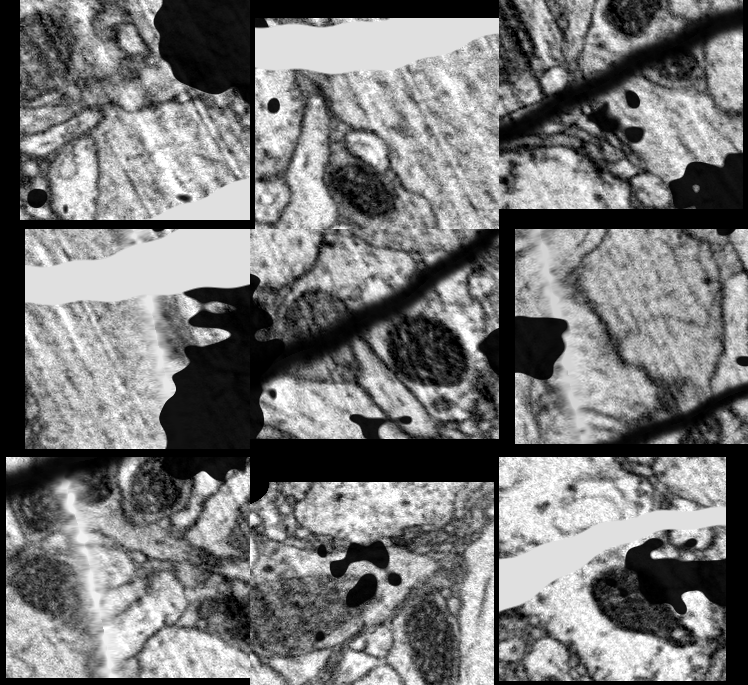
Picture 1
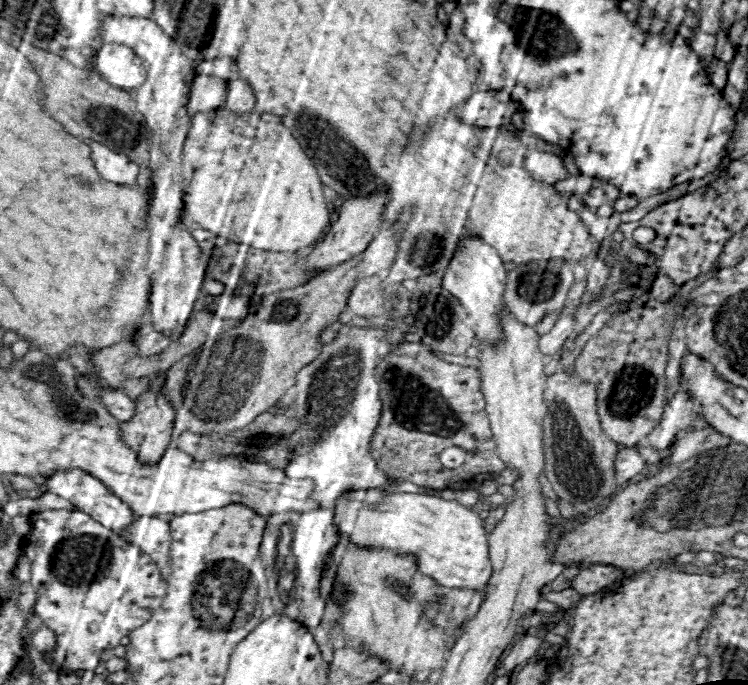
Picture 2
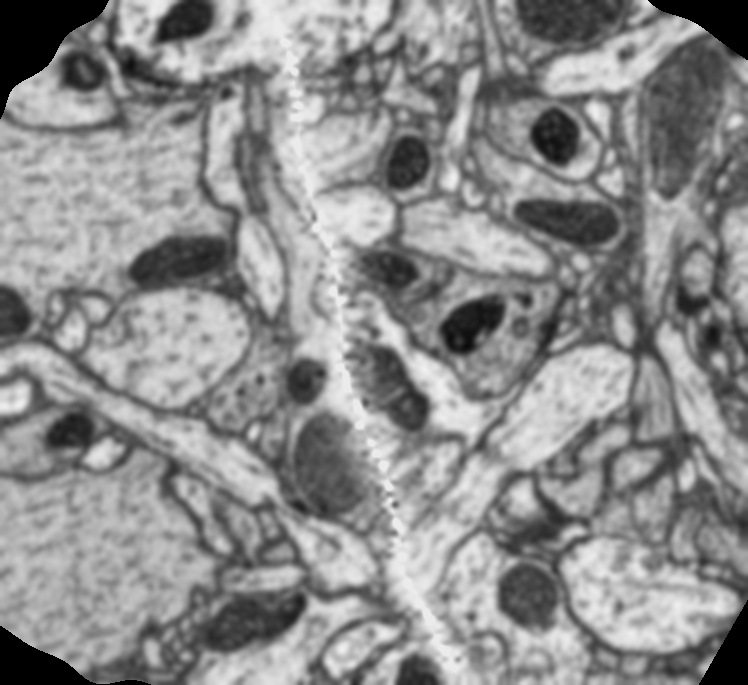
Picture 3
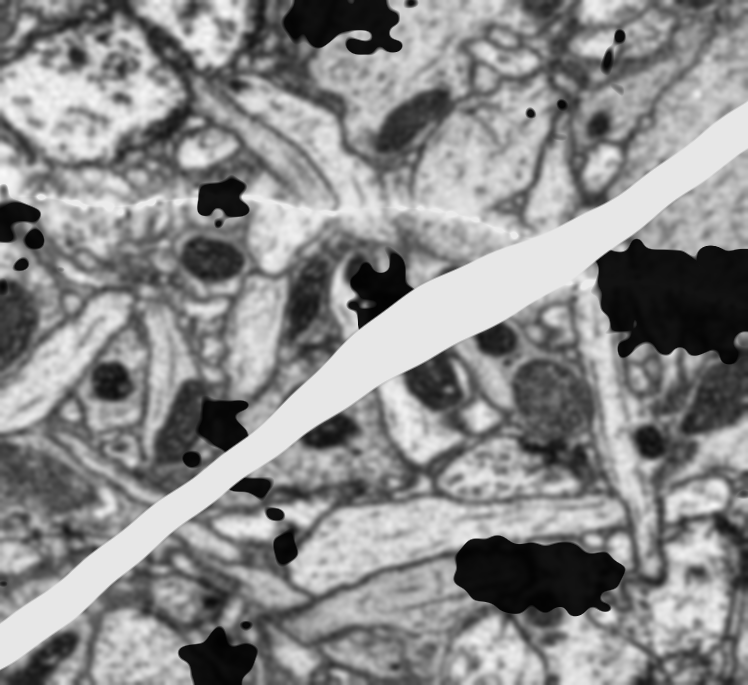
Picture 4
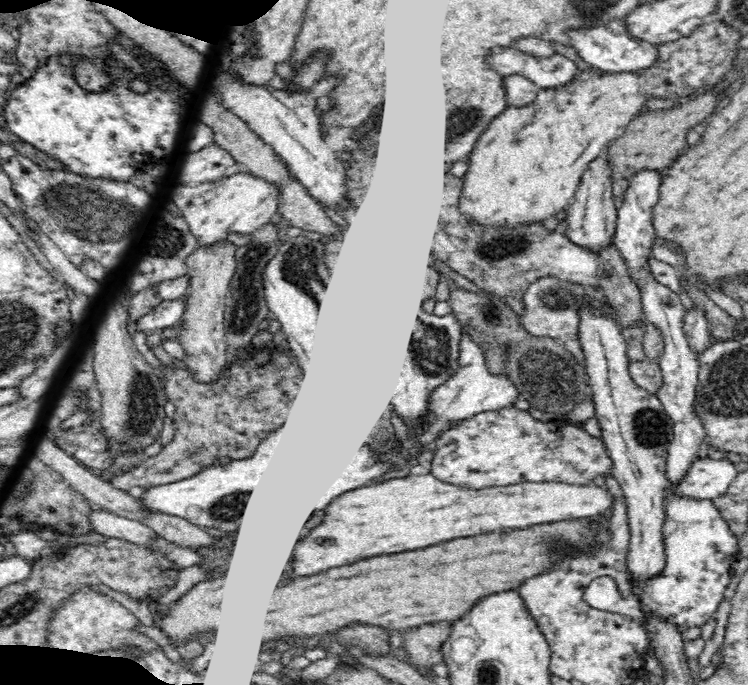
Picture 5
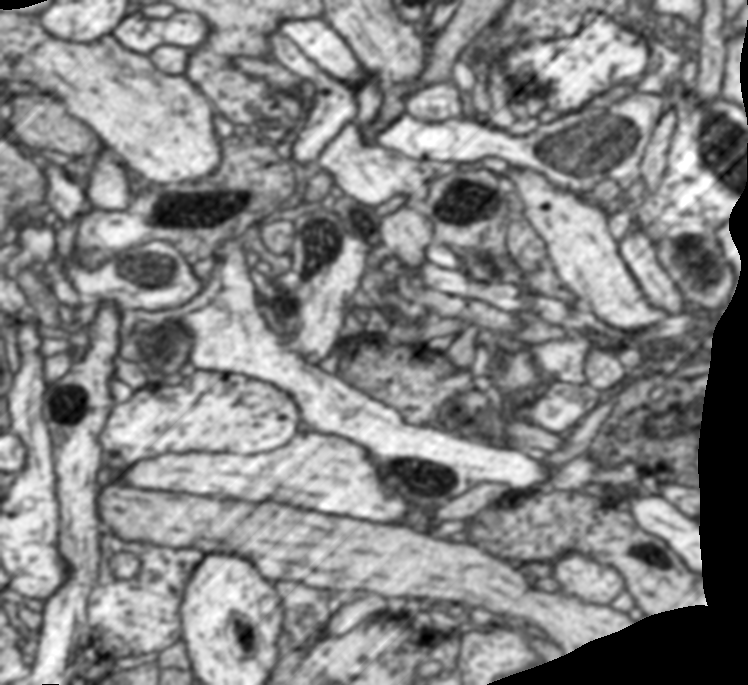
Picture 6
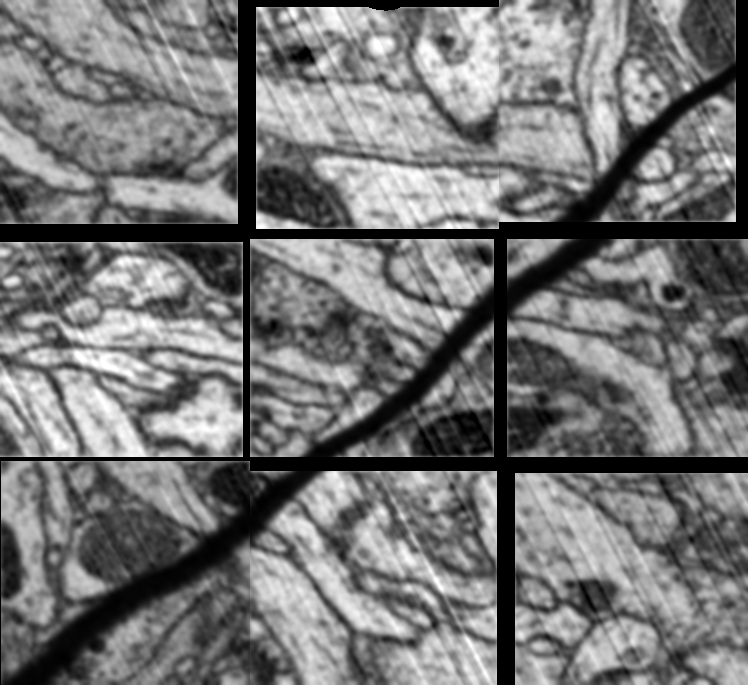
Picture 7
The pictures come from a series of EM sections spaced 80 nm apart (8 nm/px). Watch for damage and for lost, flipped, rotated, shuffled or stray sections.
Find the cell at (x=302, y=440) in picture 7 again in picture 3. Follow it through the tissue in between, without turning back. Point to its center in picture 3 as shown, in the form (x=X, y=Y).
(x=440, y=228)

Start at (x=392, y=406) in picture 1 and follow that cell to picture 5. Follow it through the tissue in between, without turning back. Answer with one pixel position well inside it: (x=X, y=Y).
(x=709, y=478)

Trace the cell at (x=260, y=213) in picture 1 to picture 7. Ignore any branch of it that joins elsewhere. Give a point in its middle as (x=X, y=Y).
(x=567, y=626)

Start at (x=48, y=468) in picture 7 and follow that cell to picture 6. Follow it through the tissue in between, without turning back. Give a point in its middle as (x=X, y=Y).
(x=652, y=163)

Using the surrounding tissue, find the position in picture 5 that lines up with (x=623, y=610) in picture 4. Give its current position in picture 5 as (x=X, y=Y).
(x=620, y=594)

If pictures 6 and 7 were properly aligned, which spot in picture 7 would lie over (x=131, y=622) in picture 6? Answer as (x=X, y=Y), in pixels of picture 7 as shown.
(x=539, y=26)

